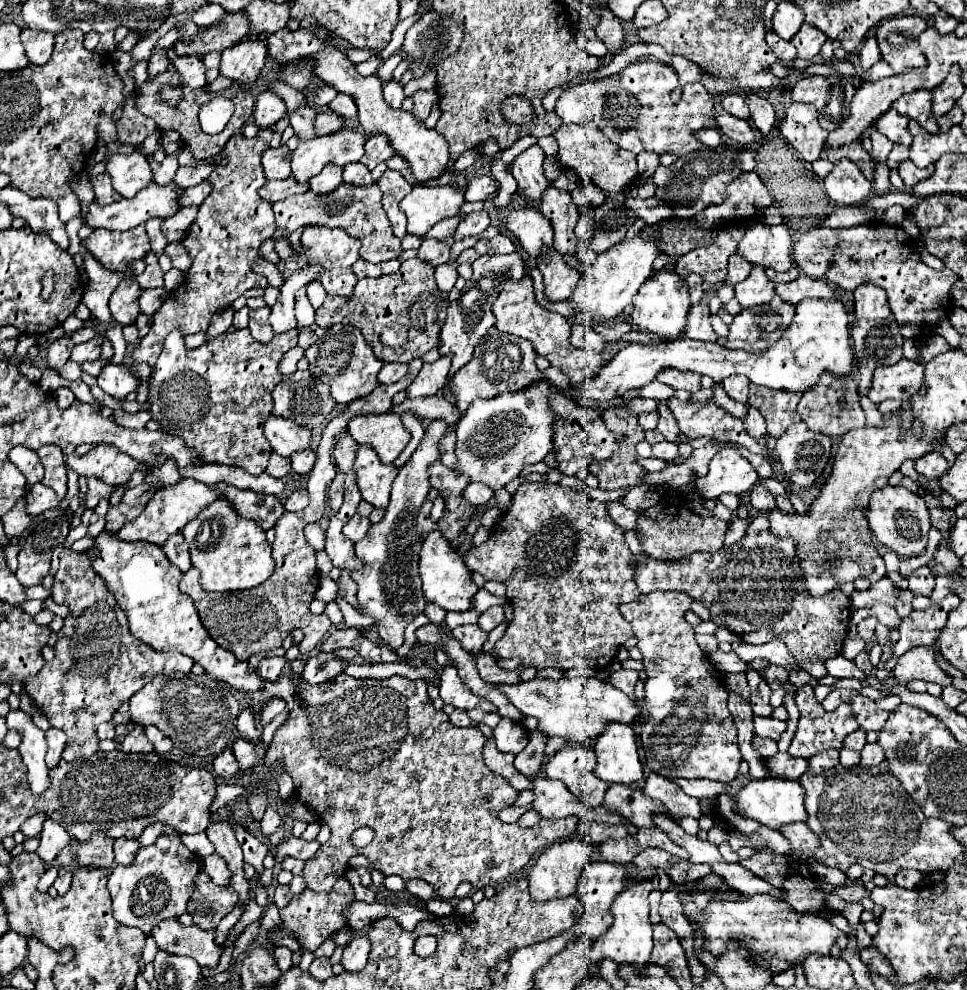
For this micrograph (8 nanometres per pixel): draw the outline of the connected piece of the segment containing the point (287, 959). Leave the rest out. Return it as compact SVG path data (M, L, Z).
M277 947L277 949L273 951L273 955L275 955L277 967L279 967L281 971L287 971L287 967L291 967L291 951L289 951L287 947Z

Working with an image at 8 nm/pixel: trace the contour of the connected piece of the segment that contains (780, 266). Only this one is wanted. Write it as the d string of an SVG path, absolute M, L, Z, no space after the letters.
M755 223L745 229L743 239L739 241L737 253L749 263L771 267L775 271L789 271L791 263L791 235L787 225L767 225Z

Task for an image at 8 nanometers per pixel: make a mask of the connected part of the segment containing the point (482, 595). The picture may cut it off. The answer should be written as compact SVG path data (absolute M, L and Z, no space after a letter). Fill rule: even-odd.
M481 589L481 591L475 595L475 607L473 607L473 611L479 611L479 613L483 613L483 611L487 611L487 609L489 609L489 607L493 607L493 605L499 605L499 607L503 607L505 603L507 603L507 599L495 597L495 595L491 595L489 591Z

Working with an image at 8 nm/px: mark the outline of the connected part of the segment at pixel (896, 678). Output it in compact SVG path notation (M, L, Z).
M915 647L907 651L893 671L879 669L877 679L883 685L905 685L913 679L939 683L941 687L951 685L951 677L933 659L933 647Z

